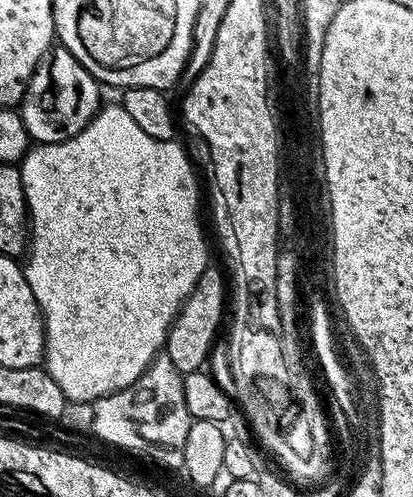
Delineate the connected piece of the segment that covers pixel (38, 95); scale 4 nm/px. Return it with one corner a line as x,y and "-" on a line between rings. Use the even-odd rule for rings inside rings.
62,46
56,47
49,59
35,69
21,105
21,115
32,141
59,144
81,134
100,110
99,91
99,81
85,70
85,66
81,66
71,51

